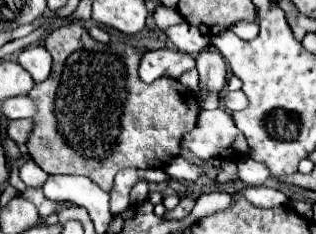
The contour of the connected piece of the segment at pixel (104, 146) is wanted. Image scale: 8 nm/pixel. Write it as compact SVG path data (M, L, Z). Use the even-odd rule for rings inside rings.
M71 22L71 24L59 26L57 30L53 30L45 38L45 48L53 56L53 70L51 70L47 80L43 80L41 84L35 84L33 90L29 92L29 98L37 104L37 112L33 116L35 128L33 128L33 132L31 132L29 140L27 140L29 154L31 154L31 158L35 160L35 164L41 170L45 170L47 174L81 174L81 176L91 178L103 190L109 192L113 188L113 178L115 178L115 174L119 170L123 170L123 168L165 168L173 158L179 156L181 138L183 138L183 134L187 134L187 130L195 128L195 122L197 122L197 116L199 116L199 112L197 112L197 96L191 90L187 90L185 86L181 86L179 80L173 80L173 78L159 78L159 80L155 80L151 84L145 84L137 74L141 56L145 51L125 46L125 44L99 44L87 34L87 30L79 22Z

